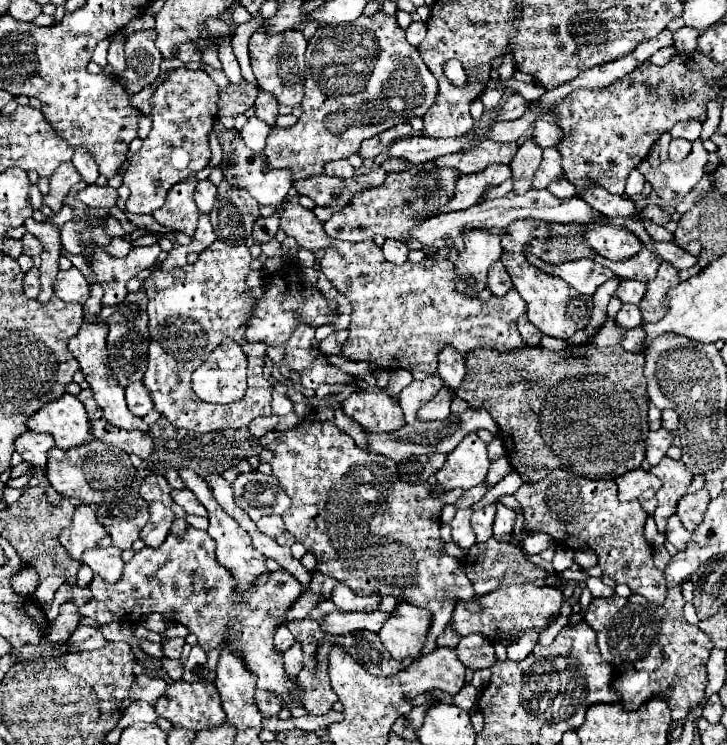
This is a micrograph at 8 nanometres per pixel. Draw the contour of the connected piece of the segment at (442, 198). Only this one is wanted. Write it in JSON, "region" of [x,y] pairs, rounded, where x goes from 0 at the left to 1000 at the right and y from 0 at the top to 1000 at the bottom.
{"region":[[[593,217],[571,220],[557,231],[535,231],[532,242],[521,252],[510,252],[495,258],[480,277],[469,285],[461,285],[450,301],[447,311],[455,319],[464,322],[502,322],[524,314],[527,319],[543,319],[543,322],[560,322],[563,309],[582,298],[576,290],[596,287],[601,279],[607,279],[623,260],[626,244],[631,239],[631,228],[626,226],[598,226]]]}

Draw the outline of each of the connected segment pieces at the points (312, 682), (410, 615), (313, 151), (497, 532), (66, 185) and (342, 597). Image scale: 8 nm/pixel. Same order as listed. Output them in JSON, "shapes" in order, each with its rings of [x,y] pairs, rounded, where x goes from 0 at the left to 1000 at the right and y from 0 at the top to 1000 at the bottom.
{"shapes":[[[[428,819],[422,824],[422,830],[417,832],[400,832],[400,838],[395,838],[395,843],[400,846],[400,851],[406,851],[406,856],[417,864],[417,872],[420,872],[420,886],[417,886],[417,899],[411,902],[409,913],[414,918],[414,923],[420,926],[420,934],[417,934],[417,948],[428,956],[428,958],[447,958],[455,945],[464,940],[455,918],[453,918],[453,907],[450,907],[450,878],[453,878],[453,864],[469,864],[472,870],[477,867],[486,867],[488,862],[488,854],[486,851],[472,851],[472,854],[453,854],[447,848],[442,848],[439,838],[442,838],[442,830],[447,824],[439,821],[439,819]]],[[[549,808],[527,843],[519,848],[524,864],[538,875],[543,886],[571,883],[582,870],[593,821],[560,808]]],[[[516,16],[513,21],[497,19],[483,32],[447,32],[433,43],[433,48],[428,48],[420,70],[420,86],[420,126],[414,134],[417,153],[400,172],[373,172],[362,201],[370,220],[376,226],[398,226],[403,242],[439,236],[450,217],[480,212],[494,204],[502,185],[513,185],[560,158],[582,156],[601,129],[598,102],[587,94],[574,64],[560,56],[557,40],[549,38],[546,24],[530,16]]],[[[684,674],[684,690],[681,690],[678,722],[681,722],[681,725],[692,725],[692,728],[703,728],[706,703],[708,703],[708,685],[692,679],[689,674]]],[[[87,217],[78,228],[76,228],[76,234],[70,236],[70,255],[67,255],[67,260],[65,263],[59,263],[59,271],[78,287],[78,285],[84,285],[84,279],[87,279],[87,268],[89,268],[89,263],[95,260],[95,255],[103,250],[103,247],[109,247],[114,239],[111,239],[111,234],[100,226],[100,220],[98,217]]],[[[464,784],[458,789],[455,808],[469,821],[513,821],[513,819],[519,819],[524,803],[516,797],[513,800],[494,800],[483,789],[477,789],[475,784]]]]}

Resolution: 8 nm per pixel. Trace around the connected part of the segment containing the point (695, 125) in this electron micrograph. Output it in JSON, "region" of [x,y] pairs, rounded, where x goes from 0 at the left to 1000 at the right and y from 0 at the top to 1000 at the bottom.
{"region":[[[945,161],[945,164],[934,164],[923,172],[923,185],[942,185],[948,191],[959,188],[961,180],[964,180],[964,164],[959,161]]]}

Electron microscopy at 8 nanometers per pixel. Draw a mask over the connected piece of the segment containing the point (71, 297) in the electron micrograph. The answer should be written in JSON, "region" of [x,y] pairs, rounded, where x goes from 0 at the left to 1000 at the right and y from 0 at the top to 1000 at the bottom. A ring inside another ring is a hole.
{"region":[[[95,360],[92,365],[81,365],[76,373],[76,397],[89,405],[117,408],[122,400],[122,379],[106,360]]]}

